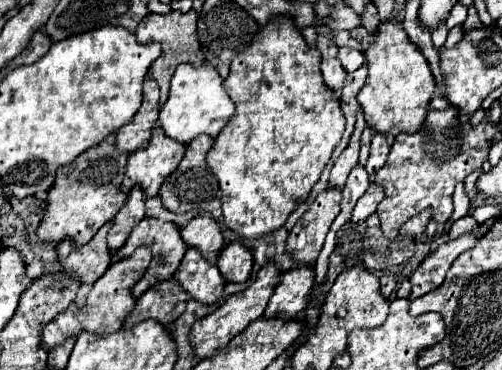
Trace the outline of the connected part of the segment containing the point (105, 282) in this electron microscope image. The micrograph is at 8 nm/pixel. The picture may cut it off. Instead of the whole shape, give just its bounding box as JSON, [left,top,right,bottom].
[43,248,151,352]

